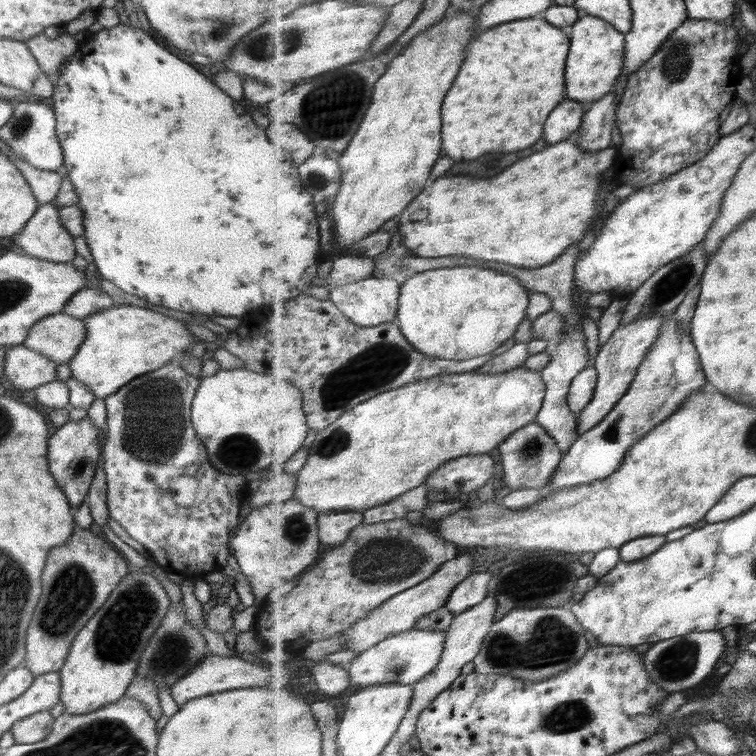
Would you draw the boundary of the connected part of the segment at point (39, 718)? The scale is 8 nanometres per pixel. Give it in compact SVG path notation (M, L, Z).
M48 710L22 718L10 728L16 744L34 744L44 740L54 724L54 717Z

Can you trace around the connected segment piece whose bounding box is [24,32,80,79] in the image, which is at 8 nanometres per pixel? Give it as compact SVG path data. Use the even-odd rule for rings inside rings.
M44 33L37 34L24 42L32 57L36 58L38 66L44 70L51 79L58 76L58 70L62 68L68 57L73 56L80 46L74 35L65 33L51 39Z

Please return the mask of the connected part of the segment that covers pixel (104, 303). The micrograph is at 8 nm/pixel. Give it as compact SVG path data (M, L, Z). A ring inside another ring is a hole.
M100 286L94 289L84 287L76 291L74 296L70 297L66 305L62 307L62 313L68 314L68 316L72 316L72 318L82 320L86 315L90 315L90 313L114 306L114 304L112 304L112 298L106 296L100 288Z

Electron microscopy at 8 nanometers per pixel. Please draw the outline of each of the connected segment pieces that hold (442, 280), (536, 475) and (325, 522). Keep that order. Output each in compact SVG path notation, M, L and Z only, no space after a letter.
M480 266L442 268L416 274L404 283L397 318L418 352L436 358L468 360L491 354L516 336L528 304L530 291L516 276Z
M538 422L510 435L506 442L501 444L500 453L503 459L506 484L514 490L543 489L556 475L556 471L564 459L563 450L557 440Z
M364 511L324 512L319 518L319 528L324 543L339 545L350 539L351 533L364 524Z

